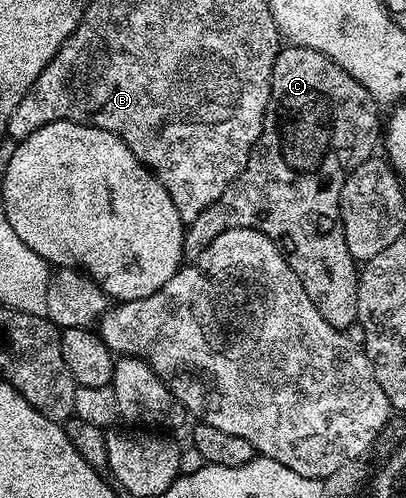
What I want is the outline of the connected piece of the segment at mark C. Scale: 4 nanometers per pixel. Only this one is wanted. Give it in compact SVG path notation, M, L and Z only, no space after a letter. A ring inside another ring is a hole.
M281 47L272 67L272 89L268 109L264 115L264 128L252 147L252 153L243 170L217 200L198 218L187 221L184 230L184 260L195 262L202 253L216 244L218 234L231 228L253 228L269 236L284 253L286 262L302 282L310 302L318 306L318 314L341 330L357 323L358 264L346 250L346 234L340 217L340 191L351 169L373 159L382 136L381 105L342 66L338 66L326 54L313 48Z

